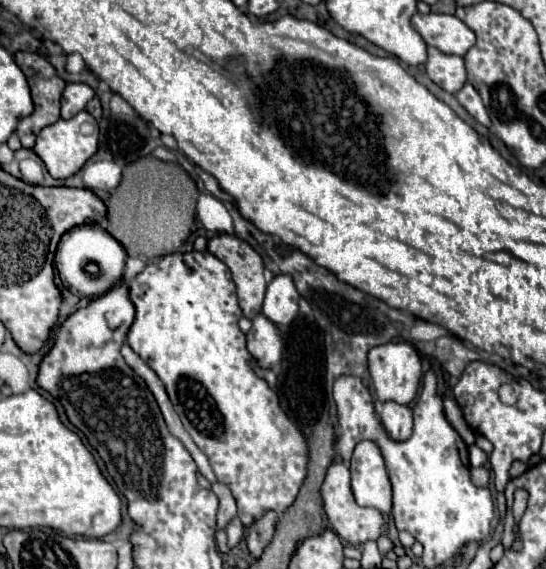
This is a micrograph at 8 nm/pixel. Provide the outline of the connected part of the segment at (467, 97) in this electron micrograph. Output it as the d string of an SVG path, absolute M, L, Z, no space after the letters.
M465 84L457 94L457 100L459 104L483 126L491 126L491 120L489 120L489 114L481 102L481 96L477 94L477 90L471 86L471 84Z

